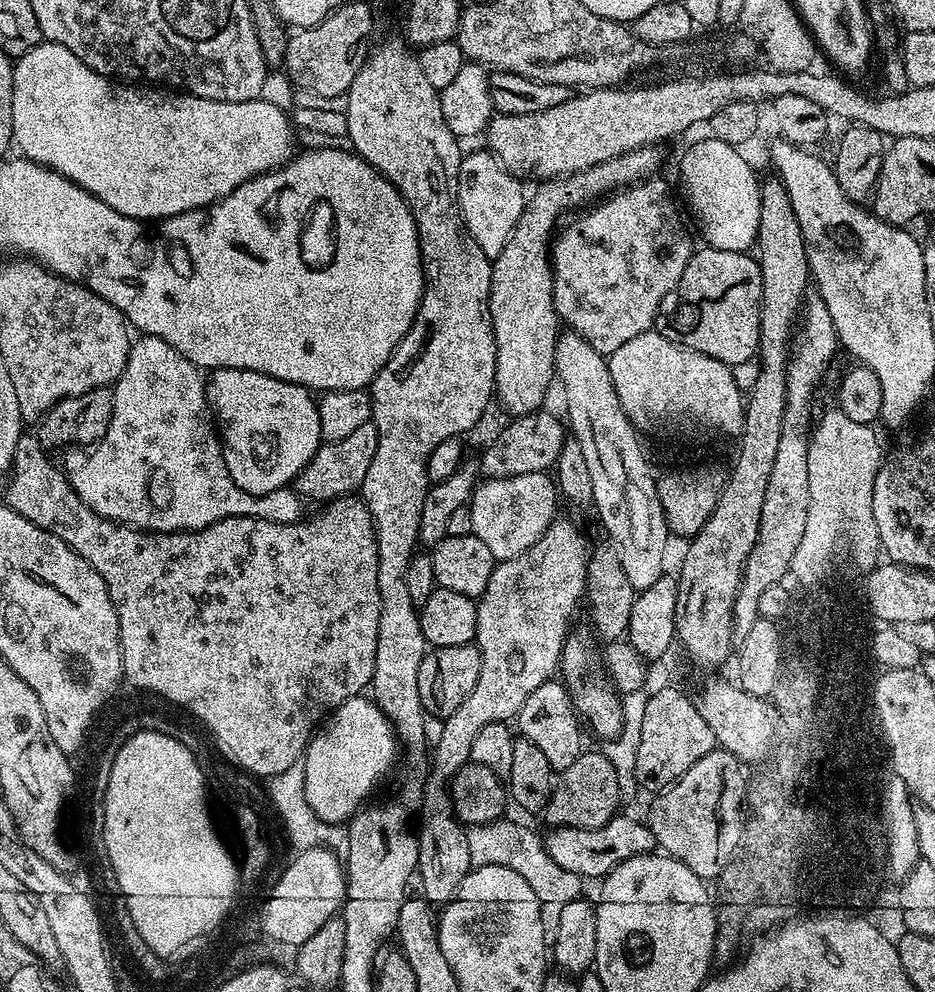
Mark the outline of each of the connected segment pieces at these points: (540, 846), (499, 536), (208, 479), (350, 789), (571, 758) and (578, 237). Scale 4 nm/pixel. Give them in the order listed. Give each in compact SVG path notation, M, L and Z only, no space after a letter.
M501 818L486 824L471 825L468 828L467 841L470 842L470 860L473 867L482 865L502 865L518 871L539 900L543 914L544 935L554 938L558 930L559 915L567 903L579 899L582 878L572 871L563 870L554 862L544 848L543 837L520 822Z
M542 472L507 476L501 480L485 479L470 501L472 535L482 538L497 562L514 558L534 546L557 519L556 500L558 488L553 477Z
M141 335L139 338L133 339L132 349L126 362L126 370L112 388L112 421L108 427L108 433L91 450L65 451L68 453L64 456L62 471L68 477L68 482L78 494L78 498L86 506L90 506L90 510L94 510L106 520L114 520L118 524L139 528L145 532L198 532L201 528L209 528L214 522L222 522L226 518L235 516L254 516L257 520L273 520L279 524L295 524L301 519L300 504L302 505L302 500L291 487L279 488L268 496L251 496L246 494L246 490L238 487L234 478L230 478L230 470L224 461L224 449L221 437L218 435L218 425L211 408L208 407L208 390L201 369L191 364L182 354L178 354L178 350L174 350L174 346L170 346L170 342L157 336Z
M364 694L342 702L331 713L327 724L324 733L321 731L308 741L302 757L305 796L320 821L328 825L343 825L361 810L365 803L363 800L391 770L398 737L375 700Z
M559 679L547 680L545 684L538 686L538 690L534 690L534 694L530 694L530 698L526 698L518 723L520 723L519 735L534 742L534 746L538 746L542 754L546 754L546 762L550 762L553 772L557 774L574 766L574 762L582 754L582 747L580 748L582 721L576 711L576 705L572 702L571 692Z
M645 179L635 186L613 191L592 207L587 209L589 212L573 228L555 237L550 252L552 303L556 306L557 317L563 323L565 320L568 323L565 325L571 331L590 342L594 350L610 354L618 350L618 346L630 342L630 338L653 331L655 324L652 323L660 312L660 303L667 298L671 288L673 291L679 285L692 257L694 245L680 221L680 212L664 180Z

